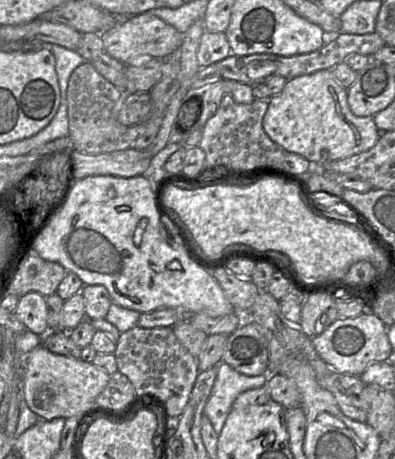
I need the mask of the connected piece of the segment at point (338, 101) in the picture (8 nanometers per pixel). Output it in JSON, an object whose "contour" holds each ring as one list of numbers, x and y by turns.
{"contour":[[332,69,287,80,282,91,271,96,263,128,273,142,286,152,303,156,313,168,366,152,379,139,373,117,357,117,351,112,347,89,337,82]]}

